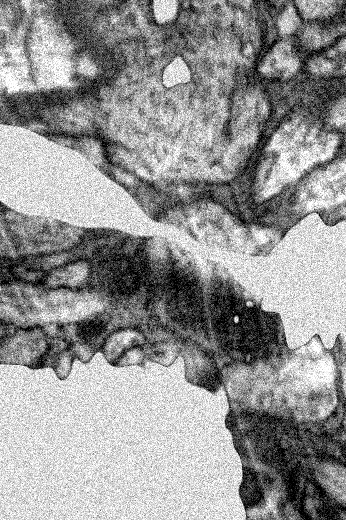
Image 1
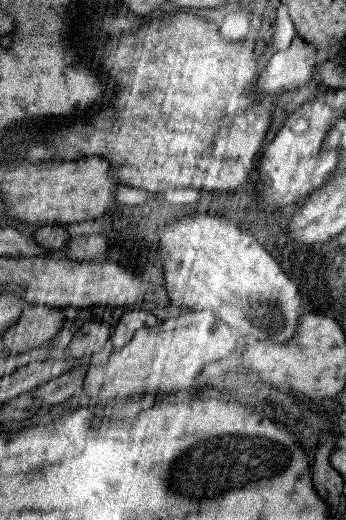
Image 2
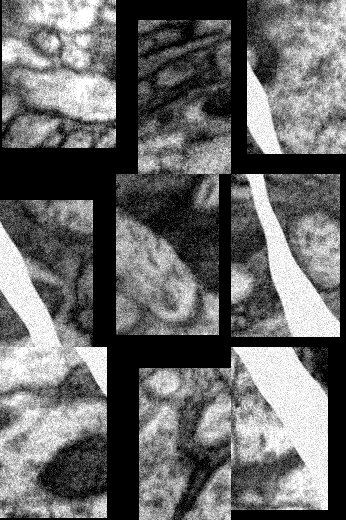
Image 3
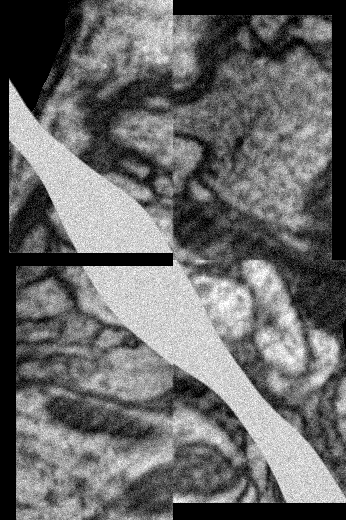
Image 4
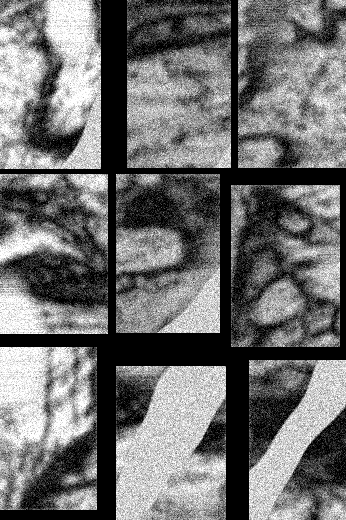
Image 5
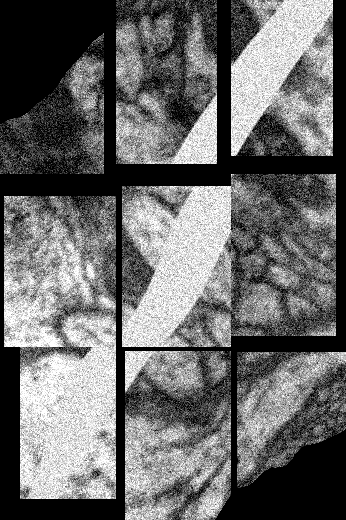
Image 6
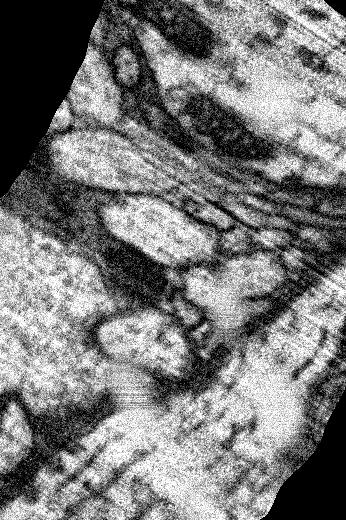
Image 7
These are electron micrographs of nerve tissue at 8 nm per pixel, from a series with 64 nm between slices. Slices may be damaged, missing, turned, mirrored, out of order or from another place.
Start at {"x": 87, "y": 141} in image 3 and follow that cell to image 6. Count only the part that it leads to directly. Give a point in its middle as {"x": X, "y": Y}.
{"x": 253, "y": 264}

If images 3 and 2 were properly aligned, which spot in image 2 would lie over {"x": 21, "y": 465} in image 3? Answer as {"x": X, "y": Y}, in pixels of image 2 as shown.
{"x": 154, "y": 462}

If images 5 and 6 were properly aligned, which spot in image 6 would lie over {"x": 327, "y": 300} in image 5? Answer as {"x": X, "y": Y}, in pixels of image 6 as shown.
{"x": 243, "y": 271}

